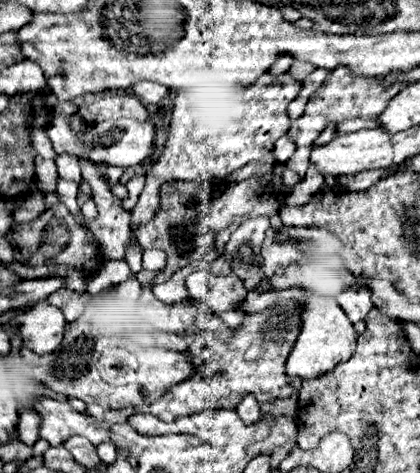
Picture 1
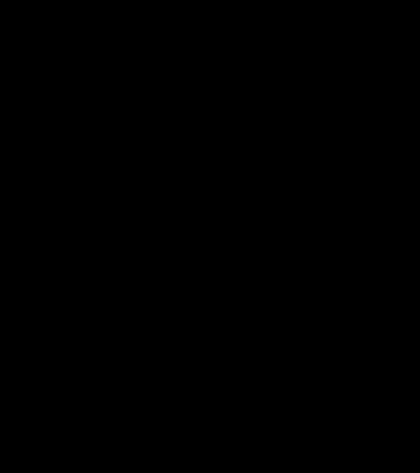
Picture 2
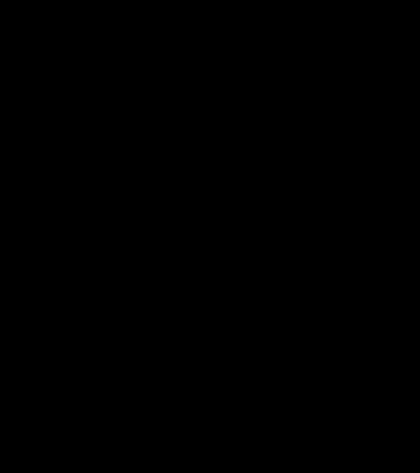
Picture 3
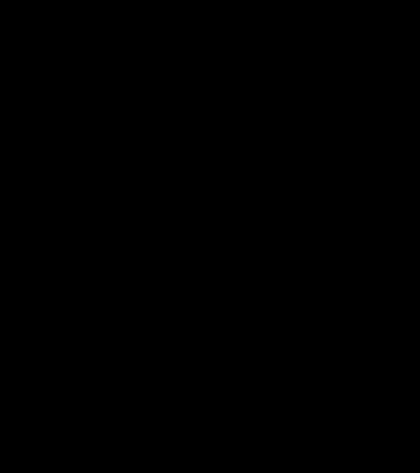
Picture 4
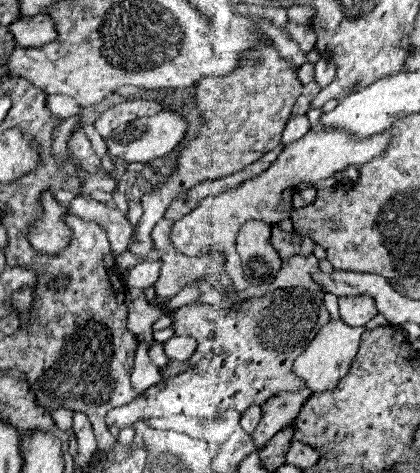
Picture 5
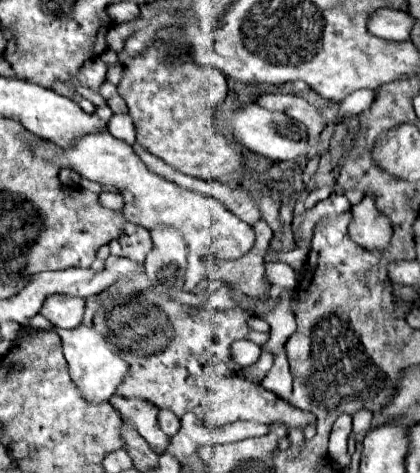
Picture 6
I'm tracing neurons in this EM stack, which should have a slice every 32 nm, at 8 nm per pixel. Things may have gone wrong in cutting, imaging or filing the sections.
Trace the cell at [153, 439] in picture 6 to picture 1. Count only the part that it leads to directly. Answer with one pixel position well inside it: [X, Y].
[287, 407]

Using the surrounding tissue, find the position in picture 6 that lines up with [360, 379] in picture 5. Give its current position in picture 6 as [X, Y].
[60, 387]

